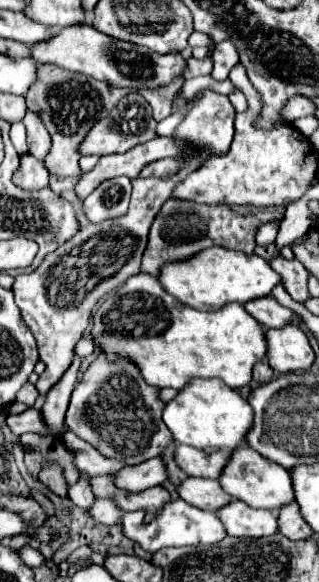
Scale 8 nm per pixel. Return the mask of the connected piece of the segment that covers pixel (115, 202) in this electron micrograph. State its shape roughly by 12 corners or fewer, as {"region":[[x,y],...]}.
{"region":[[131,179],[103,181],[83,205],[91,223],[123,217]]}

